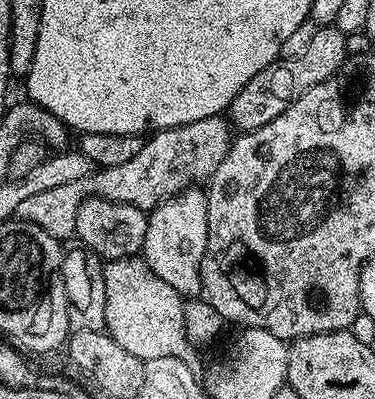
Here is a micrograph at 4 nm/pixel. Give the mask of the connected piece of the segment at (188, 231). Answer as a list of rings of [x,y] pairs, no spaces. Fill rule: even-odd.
[[[186,188],[154,206],[149,214],[143,259],[151,271],[182,296],[201,294],[201,261],[207,248],[207,208],[209,200],[201,188]]]

